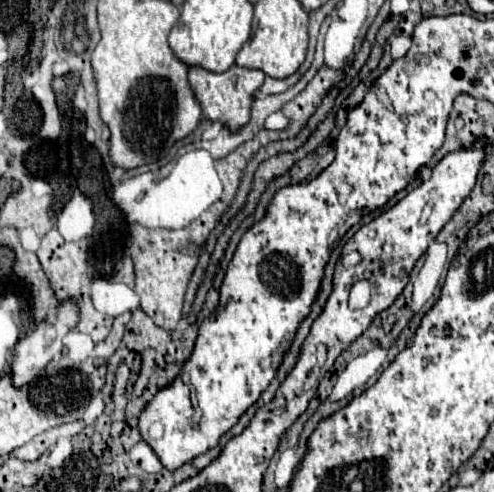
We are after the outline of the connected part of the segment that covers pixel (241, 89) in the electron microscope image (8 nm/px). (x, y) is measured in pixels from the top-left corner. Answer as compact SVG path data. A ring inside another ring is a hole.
M233 65L223 73L213 73L213 71L207 71L203 67L189 69L189 83L197 95L203 117L211 119L211 121L221 121L231 131L239 129L243 123L249 121L251 101L253 101L255 91L263 85L263 79L265 79L263 71L247 69L247 67L239 67L239 65Z

